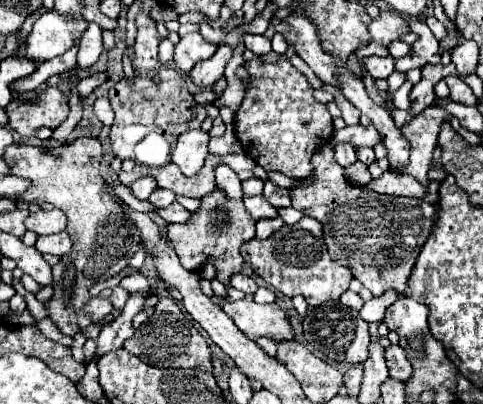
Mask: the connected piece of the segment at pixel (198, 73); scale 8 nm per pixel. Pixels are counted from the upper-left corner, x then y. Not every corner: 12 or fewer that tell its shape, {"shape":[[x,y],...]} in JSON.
{"shape":[[220,43],[210,59],[196,63],[192,81],[202,89],[224,77],[232,47]]}

